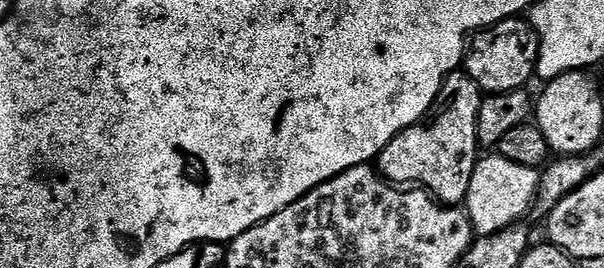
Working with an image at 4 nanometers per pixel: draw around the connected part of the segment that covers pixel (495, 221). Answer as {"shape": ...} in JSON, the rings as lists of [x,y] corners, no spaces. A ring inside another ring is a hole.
{"shape":[[[498,154],[484,155],[475,165],[465,201],[472,229],[479,236],[492,236],[502,228],[520,223],[523,215],[532,211],[538,190],[539,172],[536,169],[517,166],[517,162],[509,162],[509,158]]]}

